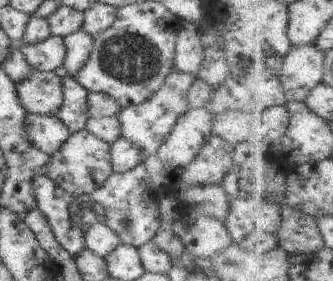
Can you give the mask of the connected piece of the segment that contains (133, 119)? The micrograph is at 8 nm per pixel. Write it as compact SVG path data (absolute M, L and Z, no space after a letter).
M176 69L168 74L162 88L154 96L141 104L122 109L117 115L118 122L120 122L120 135L140 148L143 162L160 148L160 144L166 140L178 118L189 110L187 97L190 86L196 79L196 75L186 74Z

